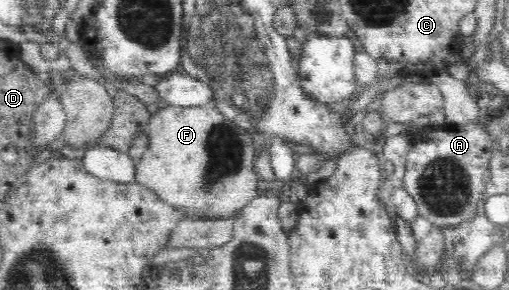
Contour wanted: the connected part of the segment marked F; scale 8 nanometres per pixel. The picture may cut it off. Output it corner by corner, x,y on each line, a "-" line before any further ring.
213,101
202,106
181,107
169,105
154,113
144,133
148,137
148,148
140,160
134,164
134,178
166,202
178,209
184,218
190,220
216,220
234,218
259,194
258,173
254,170
254,160
258,151
254,148
252,129
226,118

